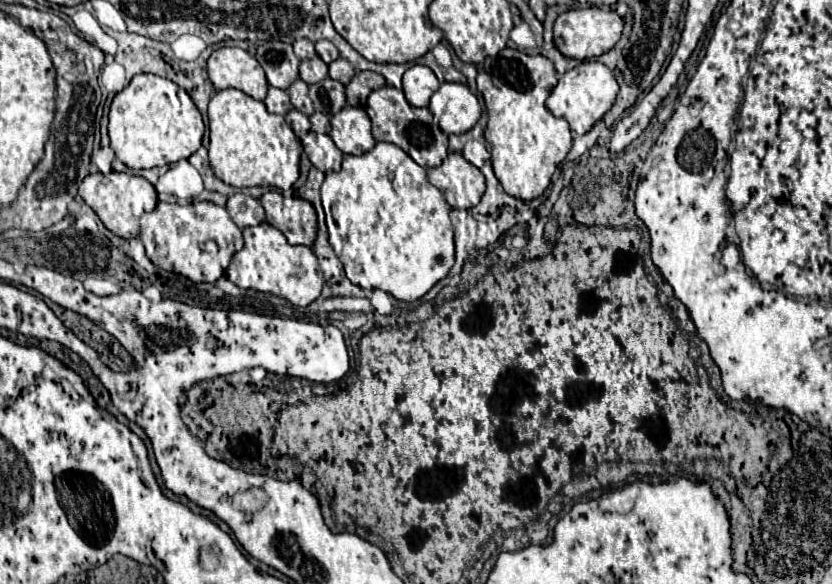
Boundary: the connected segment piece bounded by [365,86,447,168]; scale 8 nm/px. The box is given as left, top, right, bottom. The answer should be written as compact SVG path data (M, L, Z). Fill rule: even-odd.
M383 86L373 90L369 94L369 100L365 104L365 110L371 118L373 124L373 138L379 142L393 142L399 148L403 148L419 166L431 168L439 166L445 156L447 156L447 136L439 134L433 130L433 114L429 108L415 108L405 100L403 90L397 90L393 86Z

